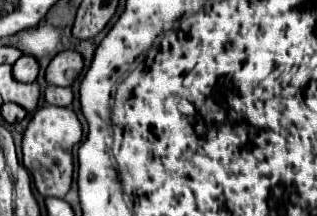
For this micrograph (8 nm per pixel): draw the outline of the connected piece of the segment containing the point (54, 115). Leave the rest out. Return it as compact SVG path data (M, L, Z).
M41 106L23 134L23 164L43 196L65 198L73 182L73 146L83 138L79 116L67 106Z

